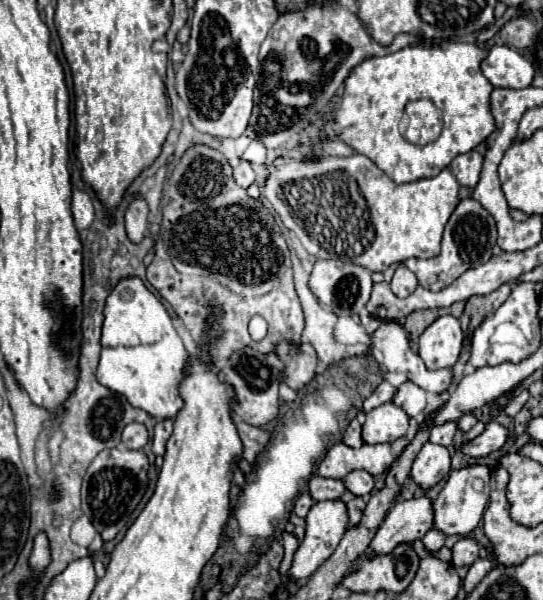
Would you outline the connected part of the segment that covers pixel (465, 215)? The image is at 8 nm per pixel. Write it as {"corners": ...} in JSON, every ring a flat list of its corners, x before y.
{"corners":[[473,198,461,200,445,226,439,256,429,258,429,260,407,260,405,262,405,266,417,274,417,280,423,288,433,290,433,292,443,290,443,288,451,286,465,270,475,268,491,258,491,248,495,246,495,240,497,240,495,220,487,214,487,222,485,222,485,218,479,216,483,212,479,212,479,210,483,210,483,206,477,200,473,200]]}

